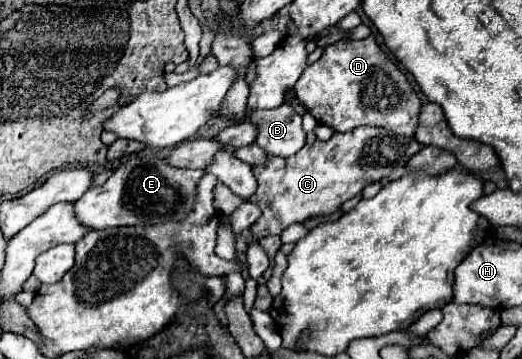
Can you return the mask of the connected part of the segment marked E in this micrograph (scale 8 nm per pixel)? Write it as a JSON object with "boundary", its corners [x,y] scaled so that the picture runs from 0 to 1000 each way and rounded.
{"boundary":[[[278,412],[251,446],[236,451],[197,518],[182,518],[144,563],[144,596],[151,618],[163,618],[174,641],[197,641],[216,630],[293,630],[320,613],[347,618],[374,579],[377,507],[393,474],[362,474],[328,462],[301,418]]]}

